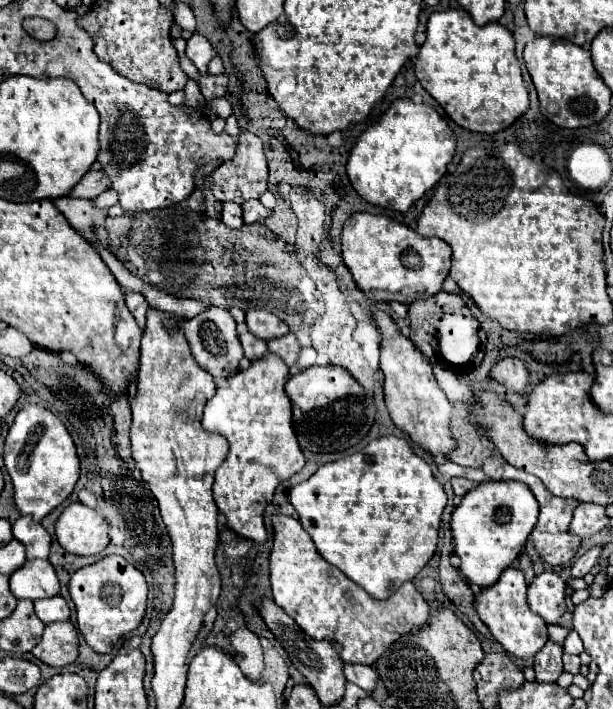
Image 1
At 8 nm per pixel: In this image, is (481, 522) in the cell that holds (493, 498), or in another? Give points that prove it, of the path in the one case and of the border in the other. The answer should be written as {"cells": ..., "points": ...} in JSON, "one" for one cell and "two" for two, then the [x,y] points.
{"cells":"one","points":[[482,509]]}

